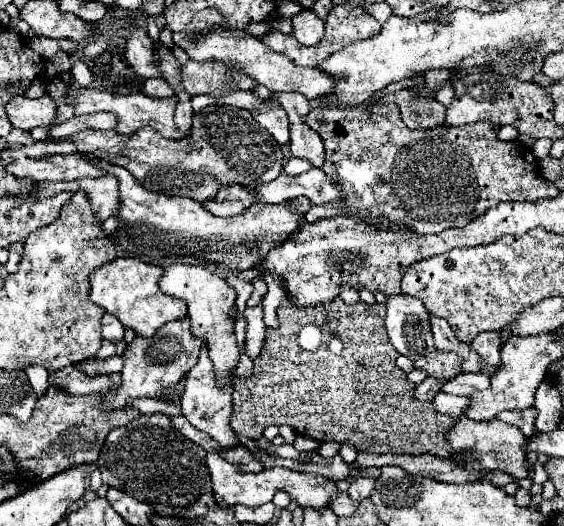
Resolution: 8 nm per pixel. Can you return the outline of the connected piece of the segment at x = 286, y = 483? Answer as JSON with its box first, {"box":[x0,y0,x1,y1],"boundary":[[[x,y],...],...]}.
{"box":[206,449,336,507],"boundary":[[[208,449],[206,451],[206,467],[210,471],[212,477],[212,491],[214,491],[214,499],[218,505],[246,505],[246,507],[260,507],[268,501],[272,501],[276,491],[286,491],[292,499],[298,501],[300,507],[326,507],[332,499],[332,495],[336,493],[336,485],[334,481],[322,477],[322,475],[314,475],[314,473],[300,473],[300,471],[292,471],[286,467],[272,467],[272,469],[264,469],[260,473],[244,473],[238,469],[238,465],[228,463],[216,449]]]}

